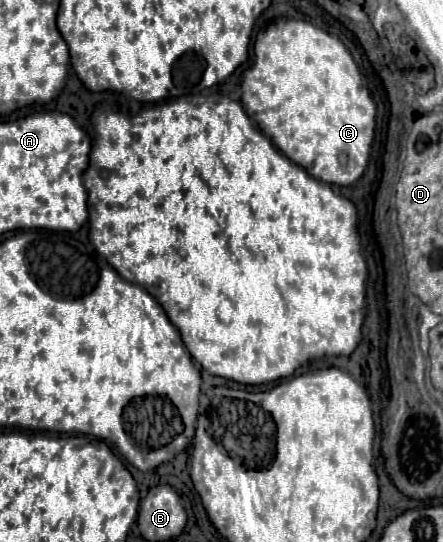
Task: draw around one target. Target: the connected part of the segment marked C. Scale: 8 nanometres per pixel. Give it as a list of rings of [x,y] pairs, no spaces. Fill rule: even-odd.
[[[278,20],[256,36],[254,64],[244,72],[242,106],[258,128],[314,178],[350,186],[362,178],[376,128],[376,104],[346,46],[304,20]],[[322,154],[322,164],[314,164]]]

